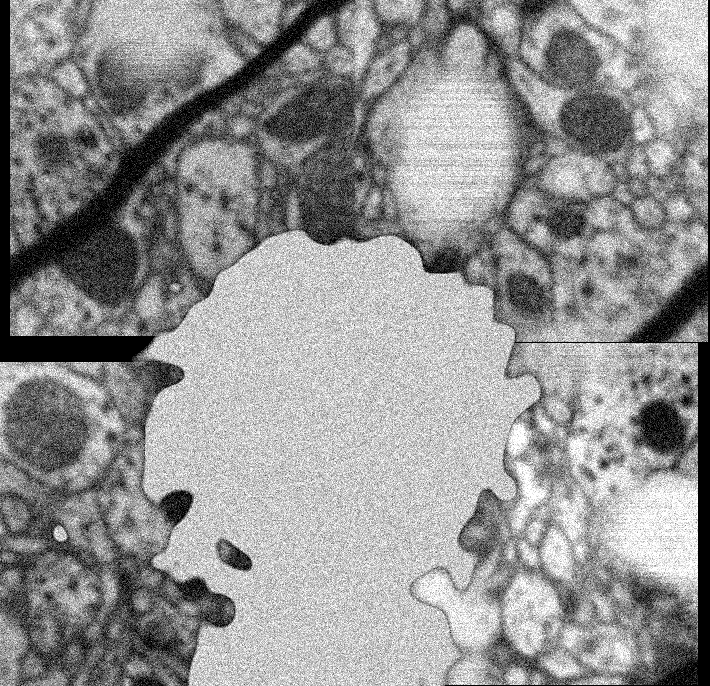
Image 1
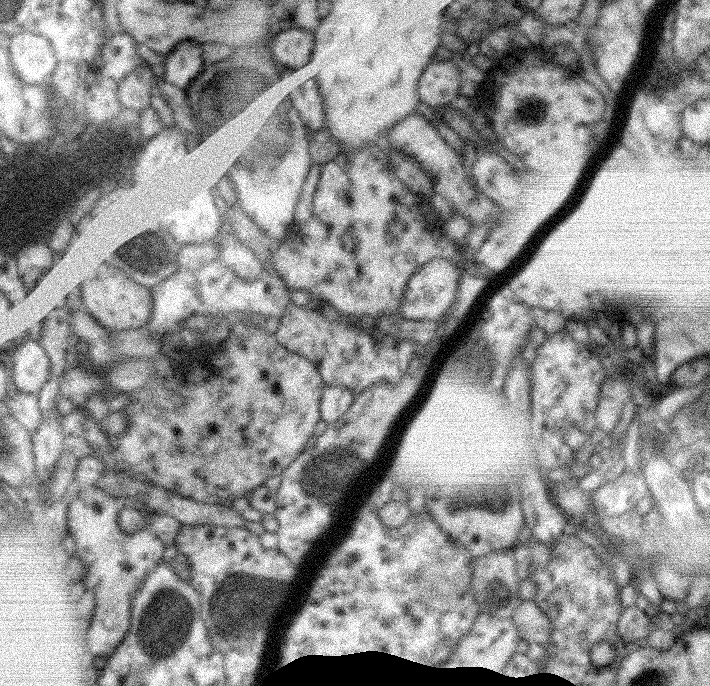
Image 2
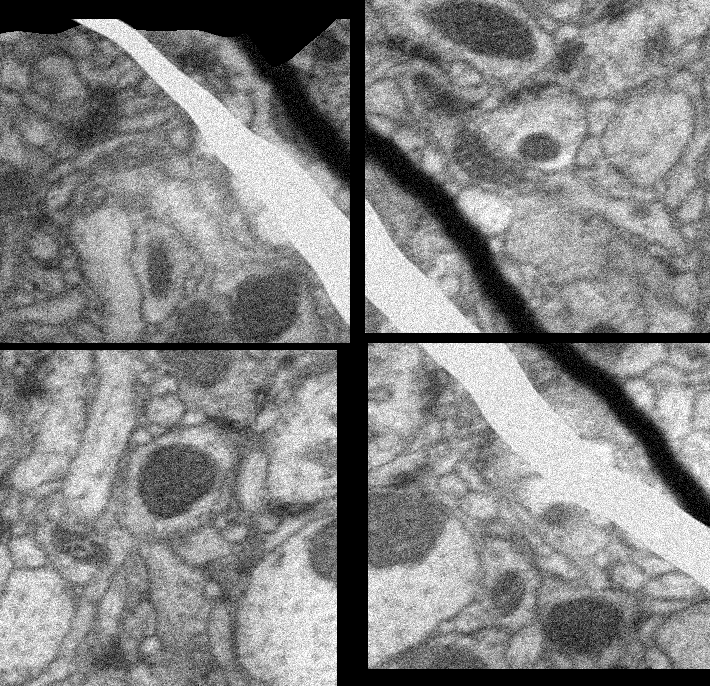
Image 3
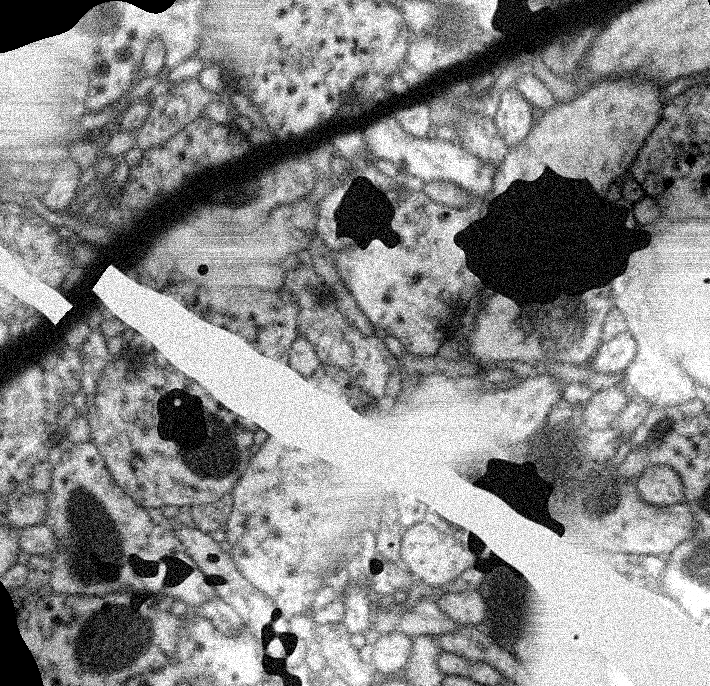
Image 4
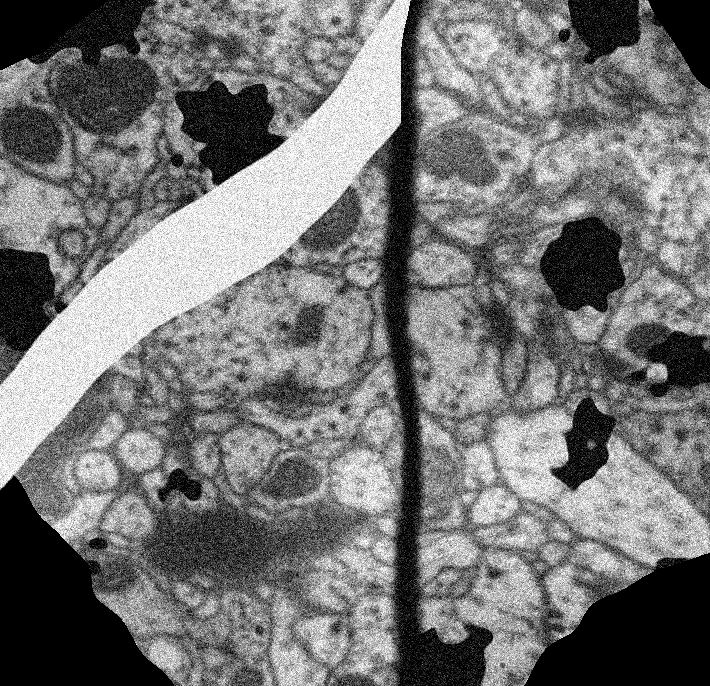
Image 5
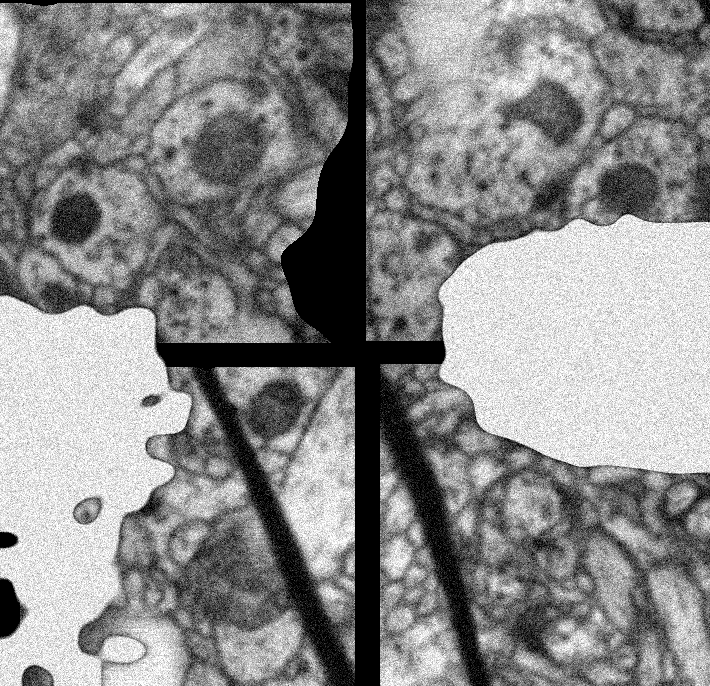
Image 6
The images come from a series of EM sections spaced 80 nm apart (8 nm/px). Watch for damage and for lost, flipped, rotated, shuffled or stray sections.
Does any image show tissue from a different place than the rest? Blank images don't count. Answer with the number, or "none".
3

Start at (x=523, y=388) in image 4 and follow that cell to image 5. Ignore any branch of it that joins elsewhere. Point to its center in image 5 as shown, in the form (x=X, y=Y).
(x=361, y=480)

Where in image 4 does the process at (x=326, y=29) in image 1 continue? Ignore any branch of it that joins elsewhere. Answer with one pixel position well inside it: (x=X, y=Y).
(x=389, y=652)

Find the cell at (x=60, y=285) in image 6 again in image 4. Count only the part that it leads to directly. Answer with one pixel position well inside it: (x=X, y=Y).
(x=414, y=116)

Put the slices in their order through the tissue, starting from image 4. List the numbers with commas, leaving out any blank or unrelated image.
4, 2, 5, 6, 1

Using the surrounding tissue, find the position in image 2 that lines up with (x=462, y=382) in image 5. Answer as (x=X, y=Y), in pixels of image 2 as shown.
(x=359, y=190)

